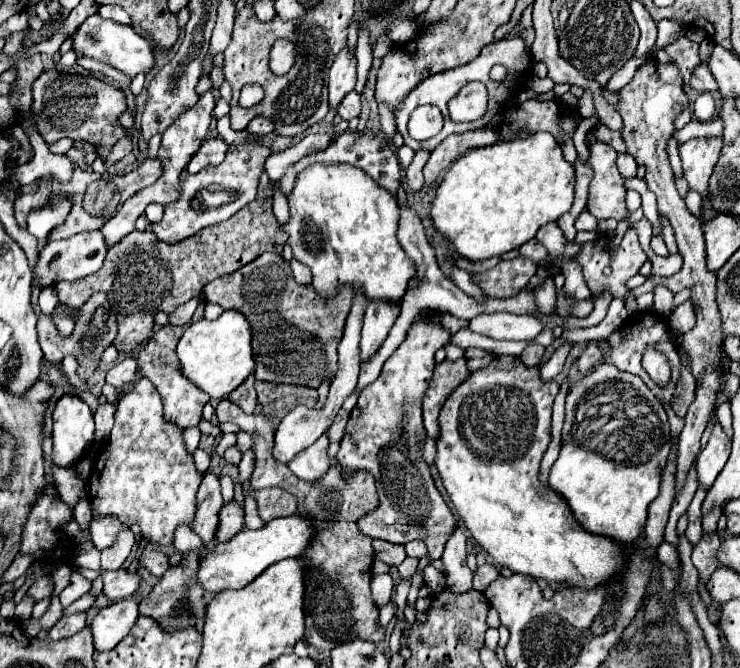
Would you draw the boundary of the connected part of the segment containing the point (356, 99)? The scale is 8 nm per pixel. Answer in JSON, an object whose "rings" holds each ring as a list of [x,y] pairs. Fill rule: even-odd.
{"rings":[[[352,91],[352,93],[348,93],[344,97],[344,101],[338,107],[338,115],[342,119],[346,119],[346,121],[350,121],[352,117],[358,117],[360,115],[360,95],[356,91]]]}

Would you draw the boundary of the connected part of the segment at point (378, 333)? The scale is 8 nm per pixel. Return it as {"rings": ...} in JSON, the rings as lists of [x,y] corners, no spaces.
{"rings":[[[370,303],[364,313],[364,327],[360,339],[360,359],[366,363],[388,337],[390,327],[394,325],[398,311],[388,303]]]}

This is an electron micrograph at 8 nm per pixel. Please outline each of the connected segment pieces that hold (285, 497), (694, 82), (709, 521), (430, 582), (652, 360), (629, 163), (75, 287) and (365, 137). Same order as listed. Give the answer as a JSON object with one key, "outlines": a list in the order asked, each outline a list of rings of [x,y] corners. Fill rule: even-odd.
{"outlines":[[[[250,478],[242,483],[243,490],[250,493],[258,501],[258,513],[264,523],[276,519],[276,517],[288,517],[296,513],[296,499],[290,493],[284,493],[276,487],[254,491],[250,487]]],[[[700,63],[700,65],[692,71],[690,87],[696,89],[698,93],[714,93],[714,91],[718,91],[718,83],[714,83],[714,77],[712,77],[710,69],[708,69],[704,63]]],[[[719,507],[713,508],[710,513],[702,517],[702,527],[704,532],[712,533],[717,530],[717,522],[722,515],[722,509]]],[[[428,565],[428,567],[424,569],[424,581],[426,581],[426,585],[428,585],[434,593],[444,591],[444,587],[446,587],[444,573],[442,573],[442,571],[438,571],[438,569],[436,569],[436,567],[432,567],[432,565]]],[[[654,349],[644,351],[642,365],[644,365],[646,373],[650,375],[650,379],[654,383],[658,383],[662,387],[668,383],[668,379],[670,379],[670,367],[668,367],[668,359],[660,351],[654,351]]],[[[624,153],[624,155],[618,155],[618,169],[626,179],[634,179],[638,163],[636,163],[636,159],[632,155]]],[[[264,173],[260,177],[255,200],[238,211],[238,215],[232,215],[224,223],[204,227],[190,239],[172,245],[162,243],[150,229],[132,231],[122,241],[110,245],[100,271],[86,279],[56,283],[58,299],[70,307],[82,307],[92,293],[108,295],[108,301],[118,317],[118,335],[112,345],[120,353],[130,353],[152,335],[156,311],[174,311],[192,297],[200,295],[206,283],[238,271],[264,251],[282,253],[288,233],[284,233],[276,221],[272,206],[273,190],[271,187],[270,191],[270,180]]],[[[346,131],[346,133],[342,133],[338,139],[334,139],[328,149],[302,157],[298,163],[290,165],[290,167],[286,169],[286,173],[276,181],[278,189],[288,197],[288,195],[292,193],[292,189],[294,189],[294,181],[296,181],[298,173],[304,171],[306,167],[314,165],[314,163],[324,163],[324,165],[326,165],[326,163],[330,163],[330,165],[334,165],[334,163],[348,163],[348,165],[354,165],[354,167],[366,171],[380,187],[388,189],[392,195],[398,193],[398,187],[400,187],[400,183],[402,183],[402,169],[400,169],[396,151],[390,147],[388,141],[384,141],[382,137],[378,137],[374,131],[356,131],[356,133],[354,133],[354,131]]]]}

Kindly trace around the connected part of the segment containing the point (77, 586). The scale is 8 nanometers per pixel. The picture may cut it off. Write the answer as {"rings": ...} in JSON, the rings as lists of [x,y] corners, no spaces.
{"rings":[[[76,569],[72,573],[72,579],[70,579],[70,585],[60,593],[60,603],[62,607],[68,607],[70,603],[74,603],[76,599],[80,599],[84,593],[88,593],[92,589],[92,581],[84,579]]]}

